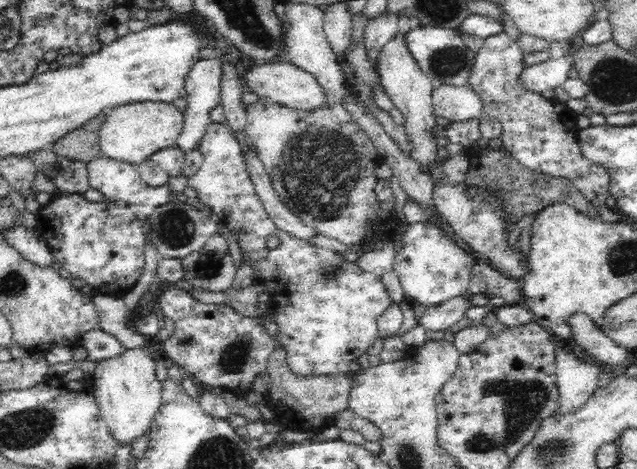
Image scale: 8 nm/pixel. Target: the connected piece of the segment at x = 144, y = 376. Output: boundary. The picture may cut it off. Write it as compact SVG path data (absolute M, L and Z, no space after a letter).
M151 346L123 348L121 354L99 361L91 376L94 398L99 404L103 420L120 444L133 444L137 436L147 432L149 424L162 406L163 386L156 375L161 352Z

